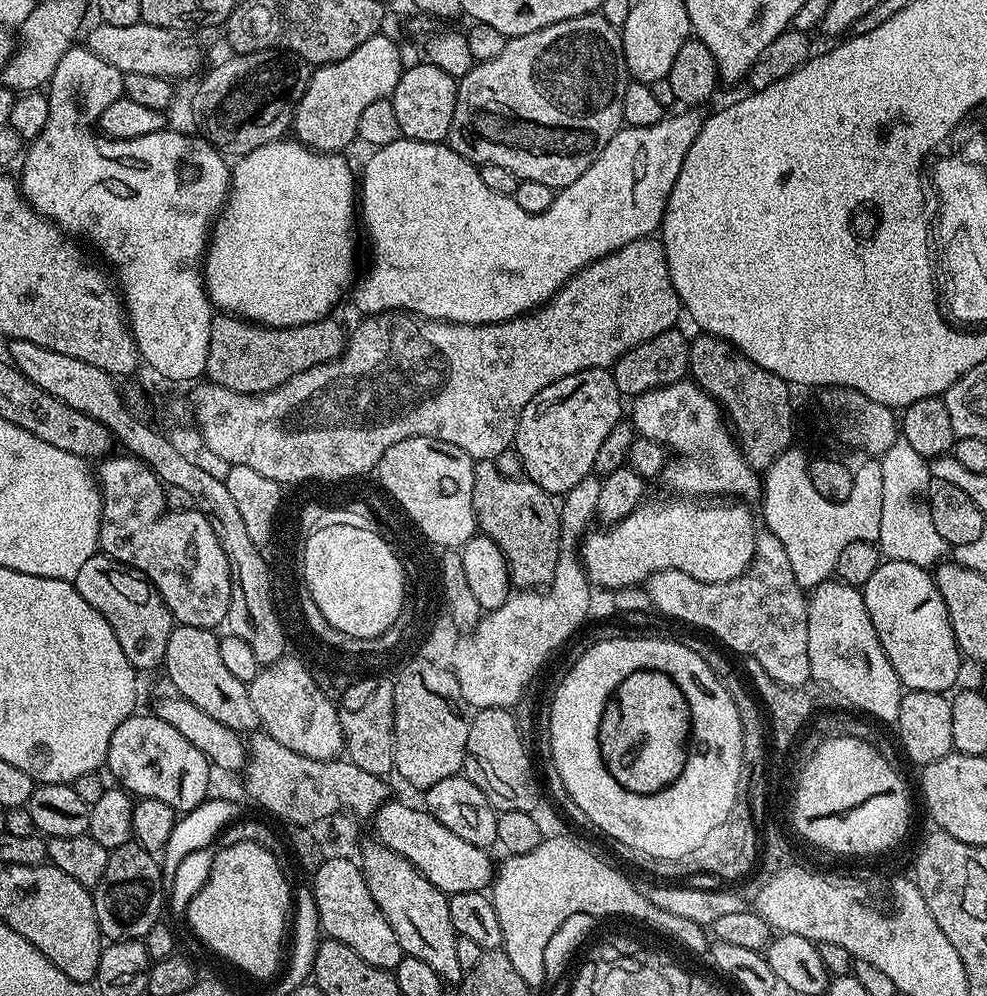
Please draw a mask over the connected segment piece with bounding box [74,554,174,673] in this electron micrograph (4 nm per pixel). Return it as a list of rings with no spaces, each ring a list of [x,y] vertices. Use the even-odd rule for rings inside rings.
[[[97,554],[86,558],[74,583],[78,594],[82,594],[82,598],[110,622],[110,630],[114,630],[114,638],[118,638],[118,646],[122,646],[122,654],[126,654],[133,668],[144,673],[163,665],[166,642],[170,642],[174,621],[171,610],[148,579],[127,564]]]

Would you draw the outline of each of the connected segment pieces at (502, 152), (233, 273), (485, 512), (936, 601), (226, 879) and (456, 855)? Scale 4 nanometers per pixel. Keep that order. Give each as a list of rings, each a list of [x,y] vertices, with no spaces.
[[[591,12],[578,18],[566,18],[562,22],[554,22],[550,26],[546,26],[542,30],[534,30],[534,34],[522,34],[509,38],[502,54],[490,58],[490,62],[473,63],[470,71],[459,77],[454,102],[454,122],[448,131],[447,143],[459,156],[472,161],[477,166],[489,164],[510,170],[510,174],[514,174],[517,181],[543,182],[553,190],[568,188],[570,182],[578,182],[578,178],[582,178],[582,174],[586,174],[586,170],[590,170],[590,166],[600,157],[602,150],[606,150],[610,138],[614,138],[614,134],[620,132],[624,124],[622,98],[626,94],[626,86],[629,83],[630,77],[624,61],[620,29],[612,26],[600,12]]]
[[[281,138],[266,146],[250,150],[250,154],[239,157],[230,168],[230,187],[226,207],[216,217],[210,229],[210,243],[204,254],[202,275],[208,298],[221,313],[239,316],[253,324],[265,324],[267,328],[293,328],[318,322],[329,315],[328,312],[340,299],[349,295],[356,272],[356,232],[358,236],[358,176],[352,173],[343,155],[335,152],[313,152],[295,138]]]
[[[477,460],[474,463],[474,514],[476,515],[476,527],[483,535],[489,536],[492,541],[502,550],[502,554],[508,559],[508,579],[511,587],[516,590],[540,590],[551,584],[554,578],[554,570],[558,566],[560,557],[560,510],[553,493],[544,492],[536,483],[527,478],[521,478],[519,475],[507,476],[506,473],[500,472],[499,463],[496,460]]]
[[[885,559],[878,566],[878,570],[870,574],[870,582],[864,584],[862,591],[870,622],[874,622],[874,630],[882,642],[882,650],[886,650],[886,658],[890,658],[890,666],[894,666],[901,685],[913,692],[947,693],[948,688],[955,689],[956,679],[960,676],[962,653],[956,645],[946,602],[942,602],[942,594],[933,573],[927,568],[913,566],[911,562]]]
[[[238,842],[224,844],[221,849],[215,853],[213,868],[205,885],[190,902],[186,919],[193,934],[210,951],[217,952],[222,959],[229,960],[236,968],[241,968],[246,975],[253,976],[256,980],[268,980],[282,968],[282,957],[286,952],[286,933],[290,928],[290,913],[294,908],[293,885],[288,885],[288,880],[284,877],[285,869],[276,861],[276,856],[270,854],[270,850],[266,850],[261,844]]]
[[[392,798],[381,804],[377,812],[374,813],[375,820],[375,839],[386,845],[390,850],[402,854],[402,858],[406,858],[412,863],[440,892],[445,894],[484,892],[491,885],[494,879],[494,860],[492,864],[491,858],[488,857],[490,855],[489,849],[479,848],[470,842],[465,842],[463,838],[458,838],[458,834],[446,830],[446,826],[442,826],[442,822],[435,820],[423,807],[411,808],[410,805],[399,804],[395,798]]]

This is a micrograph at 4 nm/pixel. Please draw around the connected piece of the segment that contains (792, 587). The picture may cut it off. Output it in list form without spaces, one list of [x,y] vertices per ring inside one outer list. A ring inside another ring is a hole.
[[[764,530],[757,535],[752,564],[730,582],[707,584],[682,570],[671,568],[649,576],[646,589],[655,611],[660,611],[664,616],[673,616],[684,624],[693,624],[709,632],[704,633],[709,637],[717,636],[725,649],[733,648],[741,652],[741,657],[758,662],[762,670],[766,670],[766,674],[770,674],[770,678],[779,684],[799,688],[809,683],[812,671],[806,646],[806,592],[795,580],[785,547],[772,532]]]

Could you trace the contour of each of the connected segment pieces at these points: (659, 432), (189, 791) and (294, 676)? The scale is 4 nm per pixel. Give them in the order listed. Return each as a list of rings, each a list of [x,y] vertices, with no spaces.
[[[685,378],[683,380],[679,380],[678,382],[674,382],[673,384],[668,384],[665,388],[655,388],[649,392],[643,392],[641,396],[635,397],[635,399],[631,401],[631,404],[632,417],[630,417],[630,423],[632,427],[636,429],[637,433],[639,433],[641,437],[653,440],[654,442],[663,445],[669,453],[673,454],[673,452],[677,452],[677,454],[680,455],[676,457],[673,455],[664,466],[662,481],[664,480],[665,486],[668,487],[670,491],[672,491],[669,493],[675,494],[680,498],[743,498],[748,502],[752,502],[752,499],[755,501],[757,497],[761,495],[761,477],[758,475],[757,469],[751,468],[751,466],[749,466],[746,458],[742,454],[742,450],[740,449],[739,443],[730,427],[729,421],[726,419],[726,413],[724,409],[716,403],[716,400],[713,396],[706,395],[704,391],[701,390],[699,384],[693,382],[691,379]]]
[[[154,714],[140,715],[128,716],[126,722],[122,722],[122,726],[114,730],[114,738],[110,738],[110,750],[106,761],[107,771],[112,771],[112,776],[116,779],[113,781],[133,797],[158,799],[175,808],[177,813],[188,813],[192,808],[209,799],[208,759],[202,754],[202,750],[197,750],[191,742],[186,742],[186,738],[182,738],[182,734],[174,730],[174,726],[166,726],[166,722],[162,722]]]
[[[282,659],[261,667],[248,685],[248,693],[250,702],[254,702],[254,711],[258,713],[260,728],[282,742],[282,746],[315,760],[334,760],[344,752],[344,735],[337,705],[333,697],[319,688],[300,659]]]

